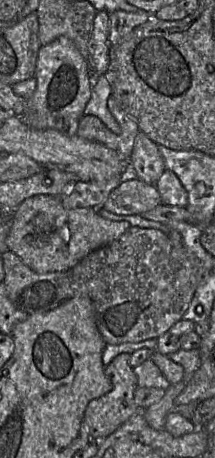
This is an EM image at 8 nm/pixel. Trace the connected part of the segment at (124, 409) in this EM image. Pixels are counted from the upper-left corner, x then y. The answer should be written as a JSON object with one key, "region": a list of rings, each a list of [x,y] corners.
{"region":[[[123,353],[117,356],[104,373],[112,383],[112,389],[99,398],[91,400],[85,409],[84,420],[92,441],[99,442],[115,432],[131,416],[141,412],[134,401],[134,394],[138,386],[138,380],[130,365],[131,354]]]}

